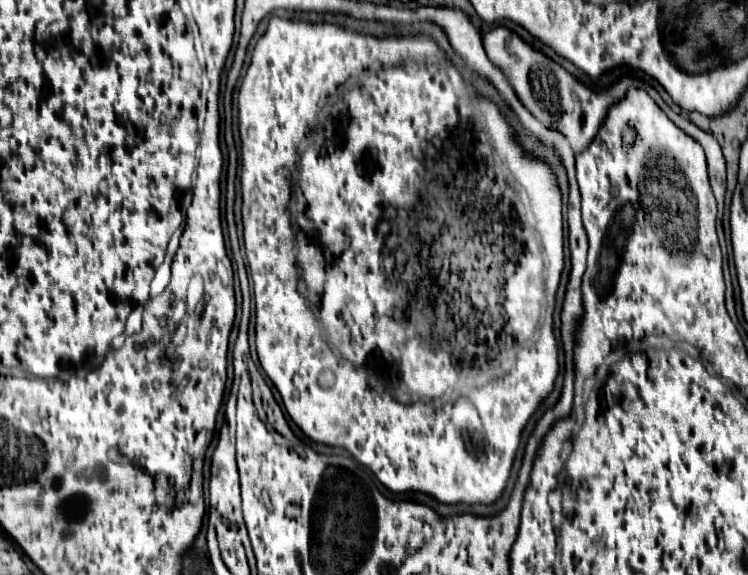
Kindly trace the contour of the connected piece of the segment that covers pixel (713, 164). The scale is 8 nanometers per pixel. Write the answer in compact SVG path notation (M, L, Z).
M655 100L657 104L661 104L661 110L669 116L671 122L675 122L675 126L679 126L685 134L689 134L693 140L697 140L703 150L705 150L705 156L707 156L707 170L709 170L709 184L713 188L713 196L717 198L717 206L719 206L719 212L723 214L723 194L725 194L725 158L721 154L721 148L719 148L719 142L699 130L695 124L691 124L685 116L679 116L675 114L663 100Z

